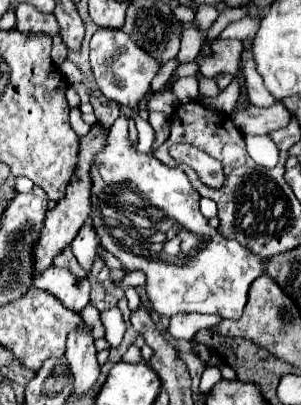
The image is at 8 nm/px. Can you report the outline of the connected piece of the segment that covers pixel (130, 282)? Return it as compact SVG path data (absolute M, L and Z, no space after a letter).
M134 271L134 273L126 273L120 281L114 281L114 287L120 287L122 291L126 291L128 287L142 287L146 281L144 273L140 271Z

